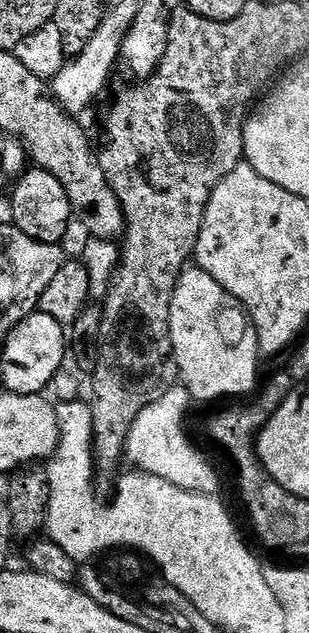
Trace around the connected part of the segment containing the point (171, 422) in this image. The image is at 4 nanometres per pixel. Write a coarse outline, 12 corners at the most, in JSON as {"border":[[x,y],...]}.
{"border":[[176,384],[129,432],[131,466],[182,490],[218,495],[219,474],[183,425]]}

